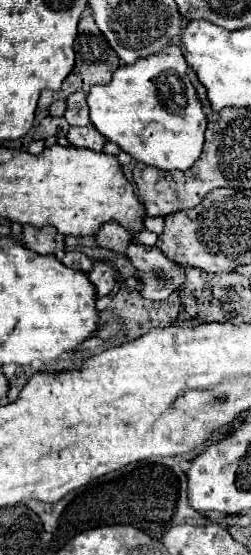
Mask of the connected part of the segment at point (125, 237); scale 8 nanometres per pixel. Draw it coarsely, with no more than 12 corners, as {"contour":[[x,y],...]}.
{"contour":[[115,220],[93,234],[97,246],[125,252],[131,232]]}

